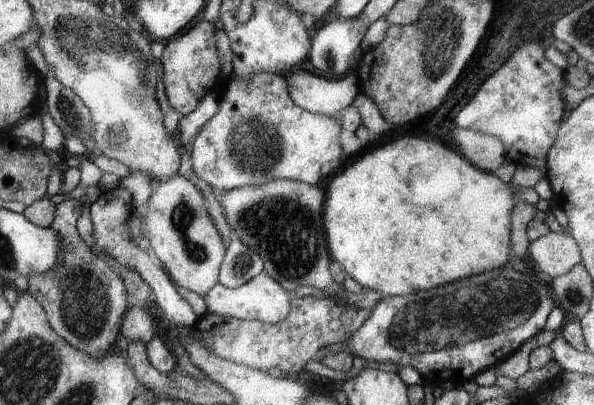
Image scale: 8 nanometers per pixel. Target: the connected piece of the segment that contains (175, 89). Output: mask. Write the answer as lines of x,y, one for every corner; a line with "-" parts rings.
197,21
189,31
181,33
179,37
173,37
171,41
165,43
163,53
159,57
163,77
161,77
161,87
165,91
165,97
173,111
179,113
179,117
185,117
191,113
199,99
205,97
207,91
213,91
221,71
219,71
219,59
217,59
217,49
215,49
215,35
219,31
213,27
209,21

